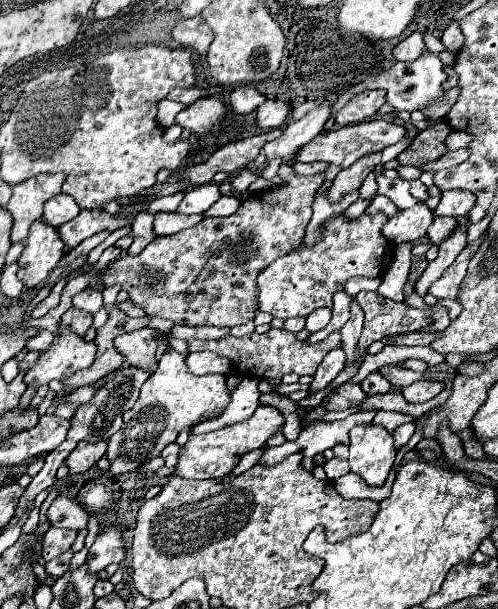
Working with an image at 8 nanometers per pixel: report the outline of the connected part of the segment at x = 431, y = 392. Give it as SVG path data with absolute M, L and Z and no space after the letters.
M418 380L406 388L402 388L402 394L408 402L426 402L440 394L444 390L444 382L438 380Z

